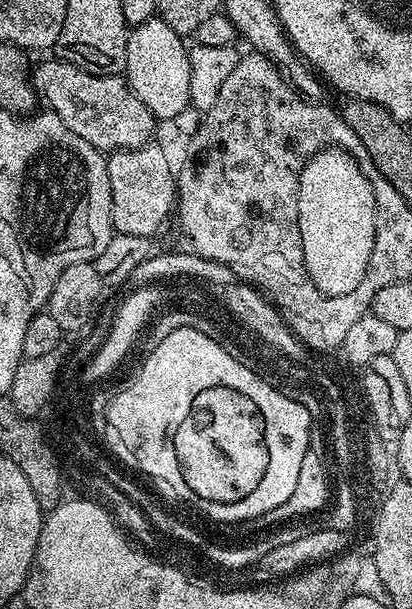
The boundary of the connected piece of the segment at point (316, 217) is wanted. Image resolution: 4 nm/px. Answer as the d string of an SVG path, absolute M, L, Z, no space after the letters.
M329 146L315 153L304 165L302 175L299 176L298 225L302 237L303 261L316 289L327 297L341 297L354 291L365 278L370 255L373 254L376 204L373 185L366 179L366 175L363 175L357 161L347 150L339 146Z

